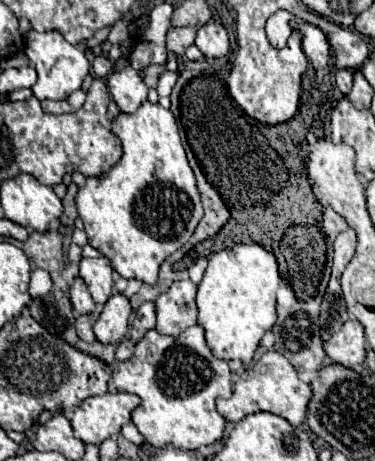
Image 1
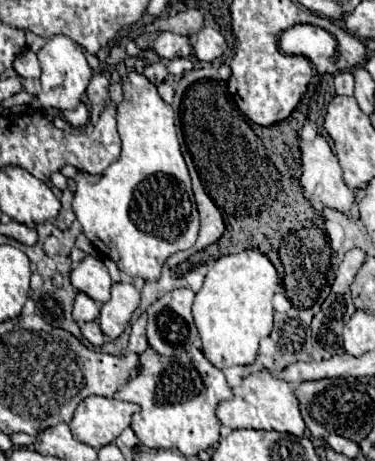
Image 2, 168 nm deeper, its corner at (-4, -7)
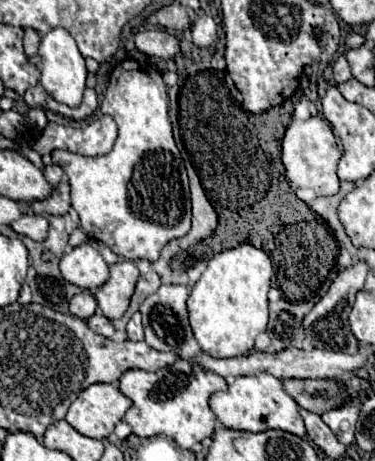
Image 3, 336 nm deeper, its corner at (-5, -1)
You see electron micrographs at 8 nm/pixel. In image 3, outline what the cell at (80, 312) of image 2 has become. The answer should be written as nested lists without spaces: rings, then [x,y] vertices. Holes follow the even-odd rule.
[[[78,293],[70,299],[70,313],[80,317],[80,319],[88,319],[94,315],[96,311],[96,301],[94,301],[94,295],[92,293]]]

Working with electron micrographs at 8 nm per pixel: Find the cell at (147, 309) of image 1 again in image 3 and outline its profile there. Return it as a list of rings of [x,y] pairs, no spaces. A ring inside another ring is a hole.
[[[134,313],[132,319],[128,321],[128,339],[130,341],[144,341],[144,333],[142,333],[142,321],[140,321],[140,313]]]

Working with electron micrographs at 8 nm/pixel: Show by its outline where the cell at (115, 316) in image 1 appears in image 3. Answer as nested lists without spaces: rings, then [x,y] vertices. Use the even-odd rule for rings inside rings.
[[[120,261],[110,265],[110,279],[96,293],[98,307],[106,317],[116,321],[126,313],[136,281],[138,269],[132,261]]]

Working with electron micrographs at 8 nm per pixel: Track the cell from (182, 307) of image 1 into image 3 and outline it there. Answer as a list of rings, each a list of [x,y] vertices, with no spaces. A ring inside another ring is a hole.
[[[162,285],[156,293],[144,299],[144,303],[140,305],[140,313],[144,323],[144,339],[150,347],[158,351],[172,351],[182,357],[192,357],[198,353],[198,343],[194,339],[188,321],[186,299],[188,299],[188,289],[184,285]]]

